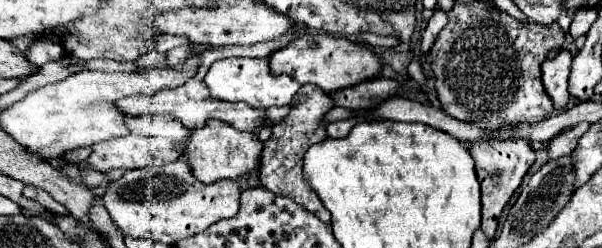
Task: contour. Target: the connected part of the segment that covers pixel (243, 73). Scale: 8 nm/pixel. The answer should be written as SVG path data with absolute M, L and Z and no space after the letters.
M223 58L211 64L205 84L211 90L213 98L227 100L227 102L245 102L251 108L269 108L269 106L285 106L291 104L293 96L301 88L299 82L295 82L287 74L273 76L269 70L269 58Z

